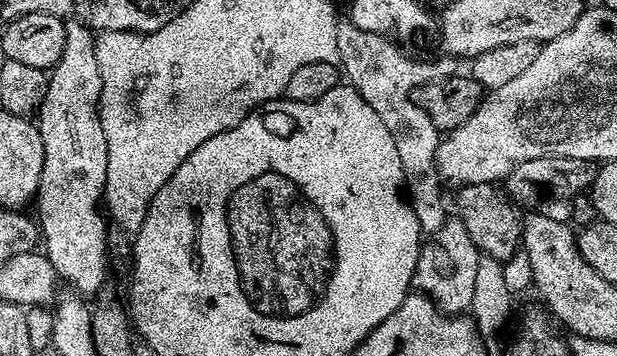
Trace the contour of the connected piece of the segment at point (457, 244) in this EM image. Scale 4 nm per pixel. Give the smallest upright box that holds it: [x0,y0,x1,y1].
[412,218,481,316]

